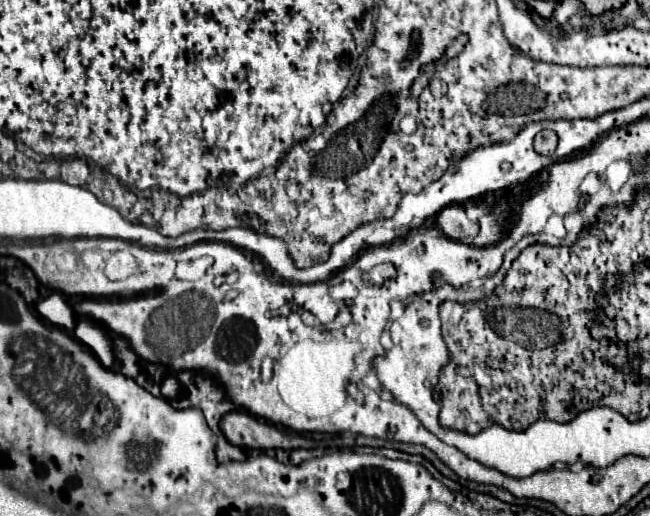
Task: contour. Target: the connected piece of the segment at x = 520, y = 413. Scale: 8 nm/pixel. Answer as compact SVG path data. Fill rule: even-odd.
M536 244L528 246L512 264L504 282L494 290L494 296L474 304L456 304L444 302L440 306L442 336L450 350L450 362L444 366L438 382L438 398L442 404L440 424L450 430L466 432L470 436L480 430L502 424L504 428L524 430L536 422L536 418L550 418L556 422L570 422L576 414L600 406L600 388L598 384L610 380L610 372L618 372L624 378L632 374L634 364L626 362L614 366L600 352L598 340L592 338L588 322L596 316L598 298L606 294L606 286L616 286L626 274L588 274L584 264L568 264L568 260L554 260L554 248ZM510 314L518 316L520 322L510 322ZM476 374L488 374L488 382L478 384Z

